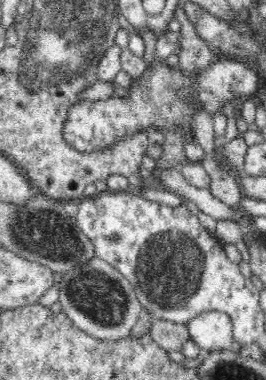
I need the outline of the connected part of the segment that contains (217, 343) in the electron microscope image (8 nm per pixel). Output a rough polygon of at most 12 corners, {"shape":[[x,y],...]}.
{"shape":[[200,313],[187,327],[205,352],[230,349],[230,316]]}

